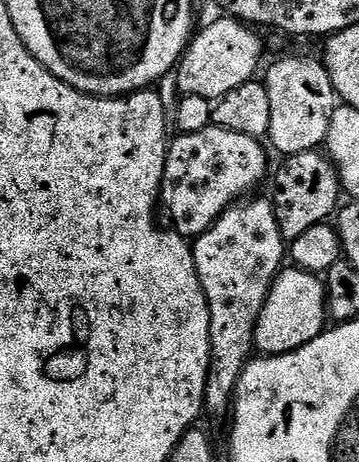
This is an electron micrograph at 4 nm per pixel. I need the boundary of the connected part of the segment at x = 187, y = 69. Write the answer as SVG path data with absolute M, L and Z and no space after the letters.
M236 18L213 20L205 29L190 39L185 53L175 69L179 78L179 93L182 97L197 95L210 102L222 100L235 86L243 86L254 79L262 67L261 40L250 25Z

